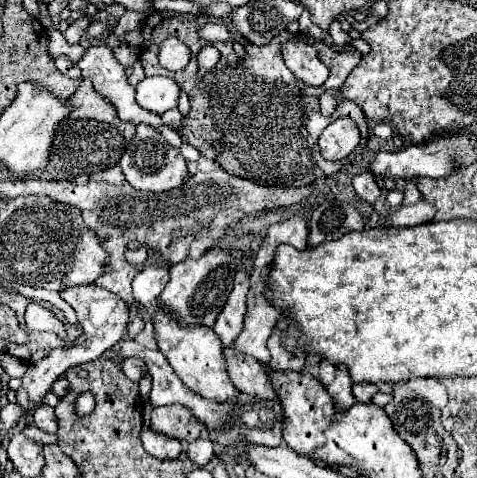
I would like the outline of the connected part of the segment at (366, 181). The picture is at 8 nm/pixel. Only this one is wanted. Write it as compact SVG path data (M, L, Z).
M361 173L361 175L357 175L355 179L353 179L353 189L355 189L355 193L363 199L363 201L367 201L367 203L375 203L377 201L377 197L381 195L381 189L377 187L377 183L375 183L375 179L373 179L373 175L371 173Z

